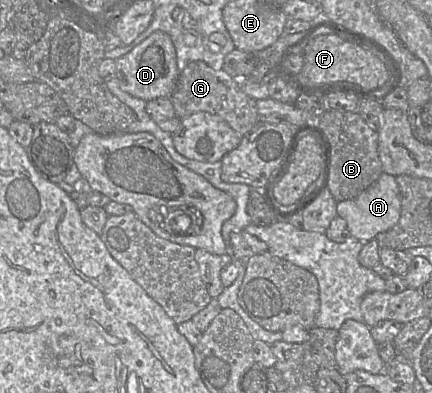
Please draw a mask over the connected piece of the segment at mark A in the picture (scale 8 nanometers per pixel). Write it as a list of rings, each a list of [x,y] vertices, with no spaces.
[[[382,173],[367,189],[354,198],[337,202],[337,215],[347,222],[352,238],[363,242],[375,239],[377,234],[392,228],[401,216],[401,194],[396,177]]]

